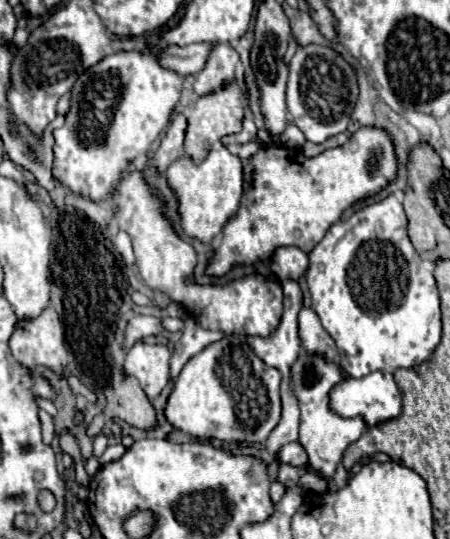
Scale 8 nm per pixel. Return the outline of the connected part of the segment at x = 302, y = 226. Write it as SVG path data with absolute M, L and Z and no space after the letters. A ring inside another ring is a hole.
M363 126L343 146L329 148L313 158L307 158L301 148L287 148L283 144L275 144L275 146L261 144L259 152L243 168L245 186L243 186L241 206L237 214L231 220L227 220L227 224L223 226L223 242L215 250L213 258L209 260L205 274L213 278L221 278L235 264L251 266L259 260L269 260L279 246L297 246L309 254L315 248L315 244L325 236L329 226L335 224L349 206L379 194L390 180L395 179L397 168L393 138L387 130L377 126ZM373 158L379 162L375 170L369 166Z

